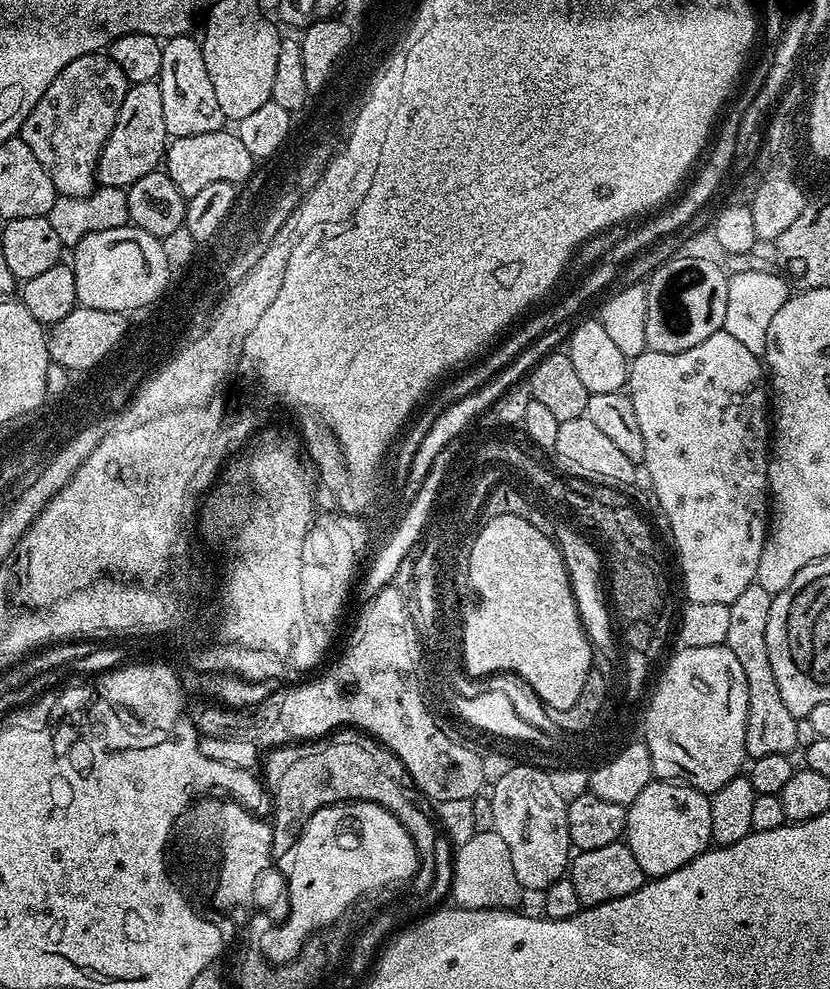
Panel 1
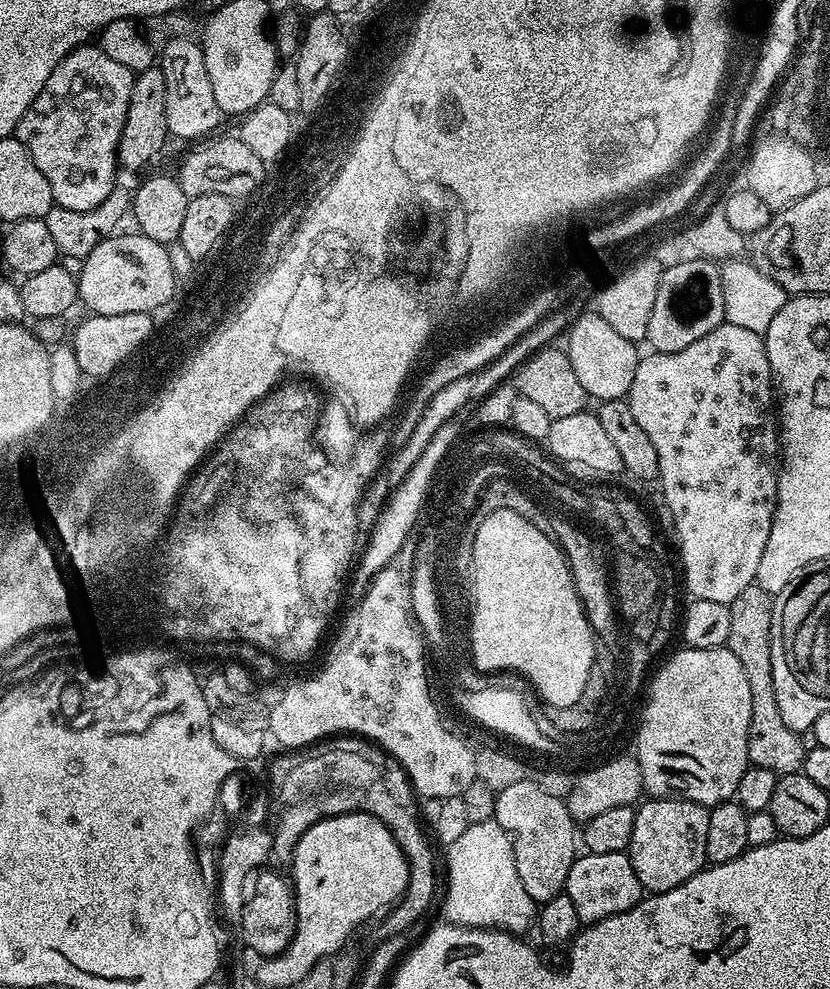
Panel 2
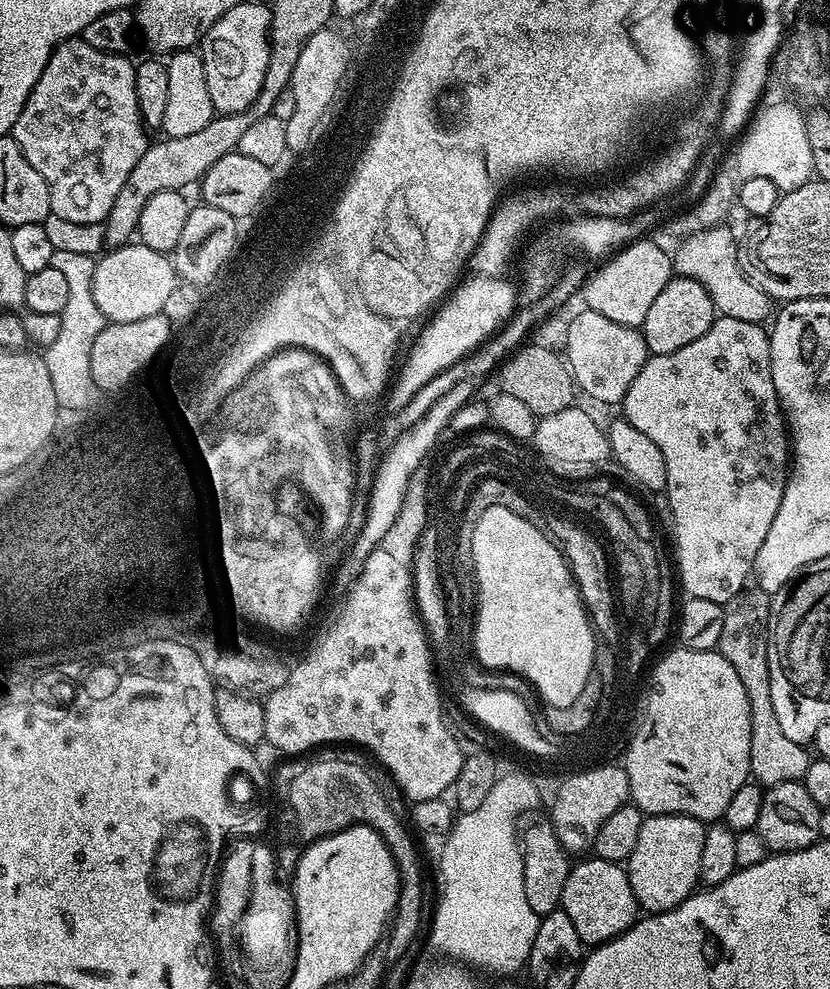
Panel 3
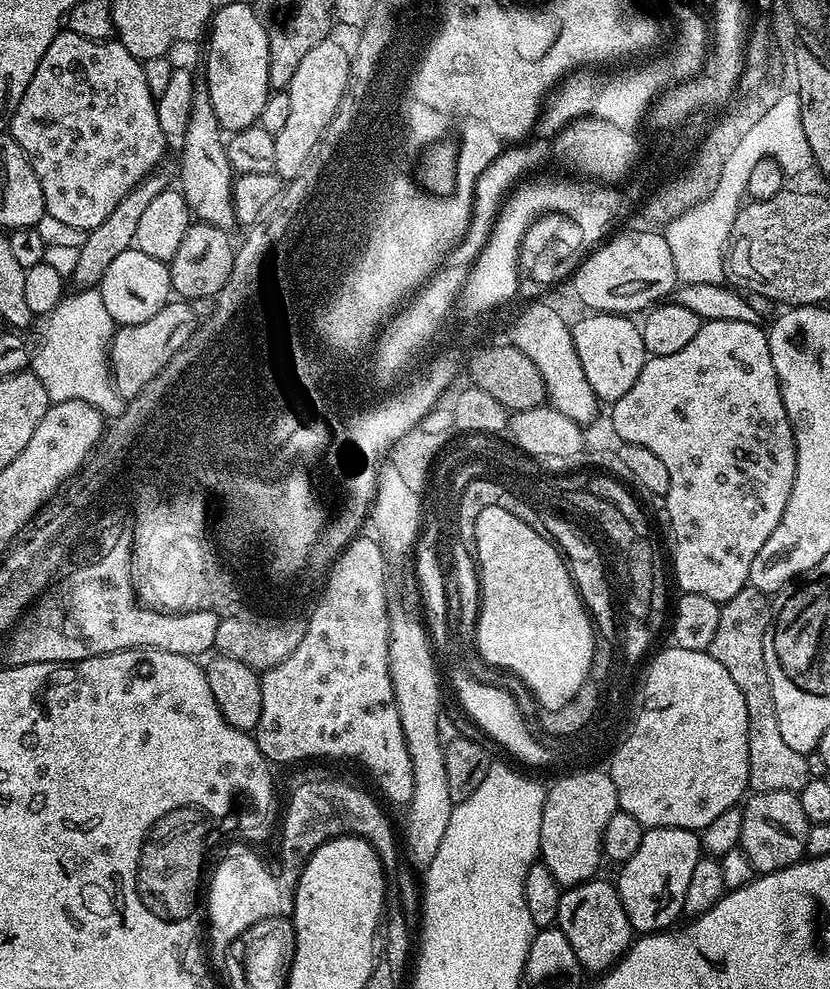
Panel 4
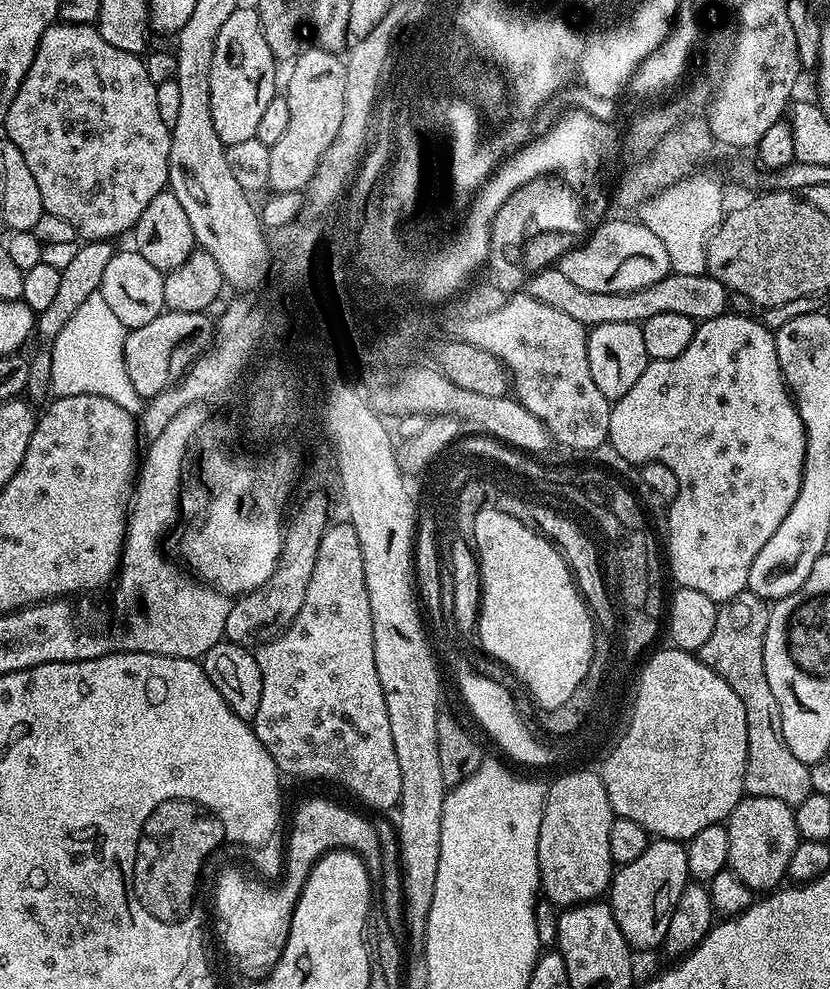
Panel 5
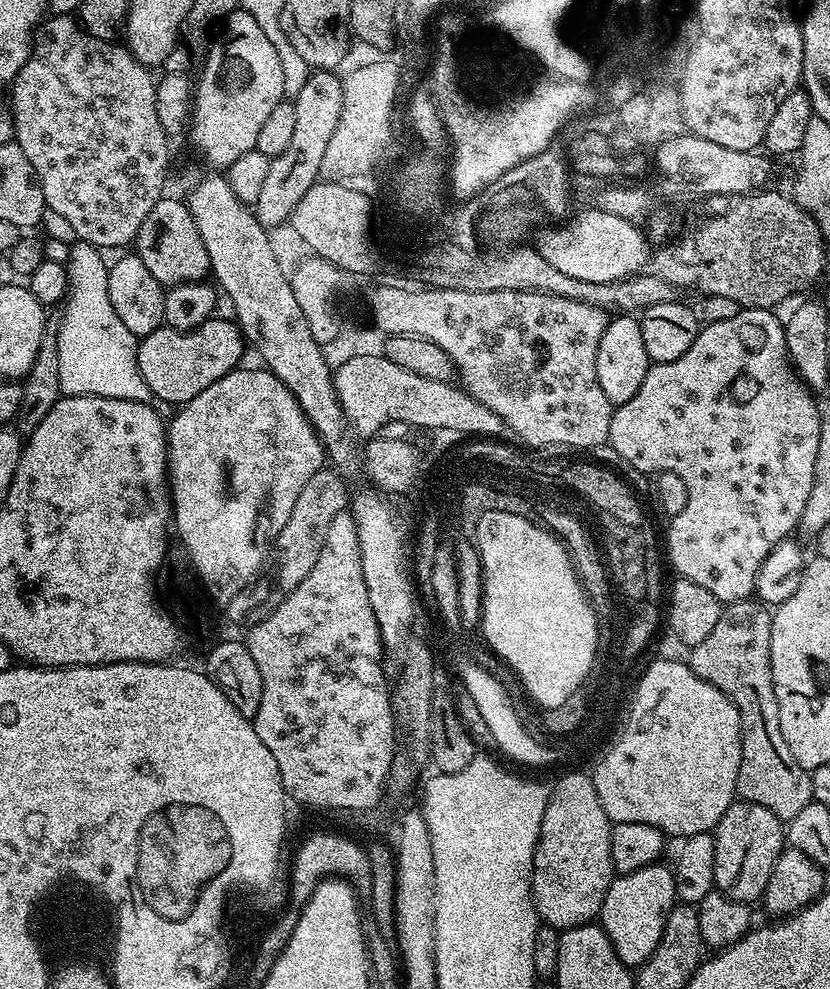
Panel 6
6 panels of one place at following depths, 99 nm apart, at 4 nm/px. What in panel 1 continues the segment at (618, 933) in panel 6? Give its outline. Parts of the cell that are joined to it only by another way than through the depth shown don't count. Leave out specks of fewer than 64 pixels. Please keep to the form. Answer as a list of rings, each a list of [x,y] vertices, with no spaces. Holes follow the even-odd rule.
[[[653,778],[646,786],[646,790],[642,790],[642,794],[638,794],[638,798],[634,798],[634,802],[627,805],[623,839],[630,854],[634,854],[634,858],[638,861],[638,866],[642,866],[645,877],[665,876],[686,866],[695,856],[708,851],[712,844],[709,793],[700,792],[689,784],[677,784],[675,780]]]

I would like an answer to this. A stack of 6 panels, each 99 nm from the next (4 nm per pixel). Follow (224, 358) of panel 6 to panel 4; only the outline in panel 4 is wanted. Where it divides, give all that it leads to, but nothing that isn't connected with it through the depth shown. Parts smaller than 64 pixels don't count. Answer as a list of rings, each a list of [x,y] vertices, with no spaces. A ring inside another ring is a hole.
[[[169,302],[154,318],[146,322],[125,324],[112,334],[112,347],[108,349],[108,363],[112,370],[112,381],[118,394],[125,402],[132,402],[150,381],[160,375],[170,362],[171,356],[181,348],[180,327],[193,323],[191,306],[188,302]]]

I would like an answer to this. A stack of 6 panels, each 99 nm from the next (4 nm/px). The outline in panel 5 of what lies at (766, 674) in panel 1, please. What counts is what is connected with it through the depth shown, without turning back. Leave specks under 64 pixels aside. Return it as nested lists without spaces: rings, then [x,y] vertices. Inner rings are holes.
[[[750,591],[739,592],[734,598],[723,601],[716,609],[716,621],[710,638],[702,642],[698,653],[700,660],[718,674],[742,698],[742,706],[746,706],[746,722],[748,723],[748,753],[746,754],[746,770],[744,771],[744,790],[749,796],[765,796],[778,798],[790,805],[798,805],[812,793],[809,765],[798,762],[790,746],[786,746],[786,738],[782,738],[782,713],[778,711],[778,701],[770,690],[770,682],[766,682],[766,662],[764,661],[764,643],[766,642],[766,622],[770,611],[769,601],[763,600]]]

